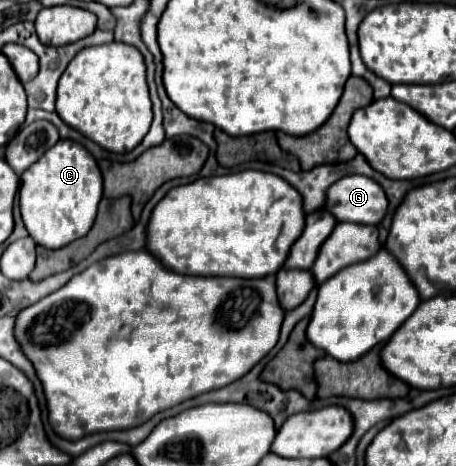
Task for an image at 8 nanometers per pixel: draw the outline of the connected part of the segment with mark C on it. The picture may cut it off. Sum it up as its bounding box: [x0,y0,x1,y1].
[19,141,103,249]

